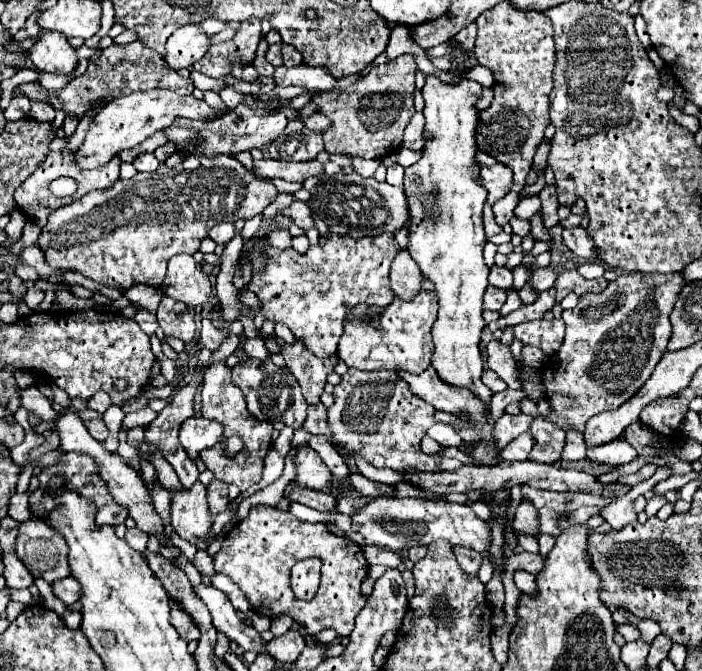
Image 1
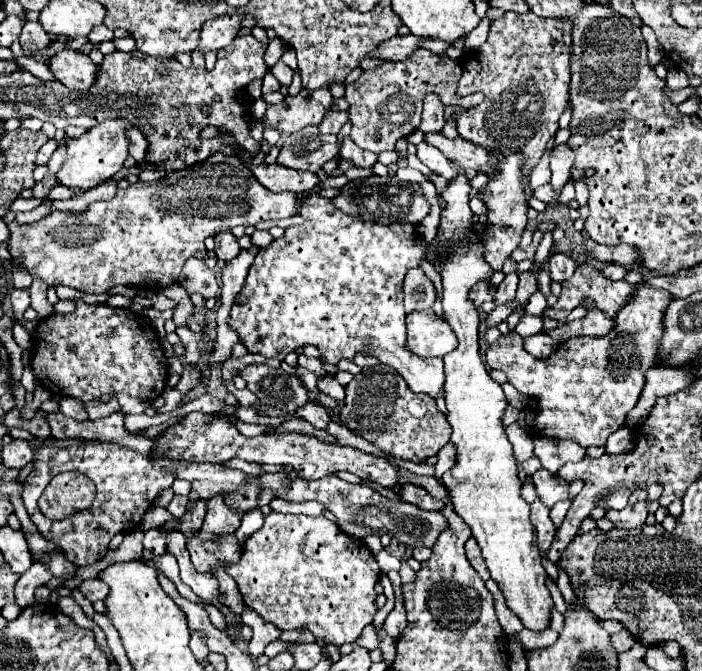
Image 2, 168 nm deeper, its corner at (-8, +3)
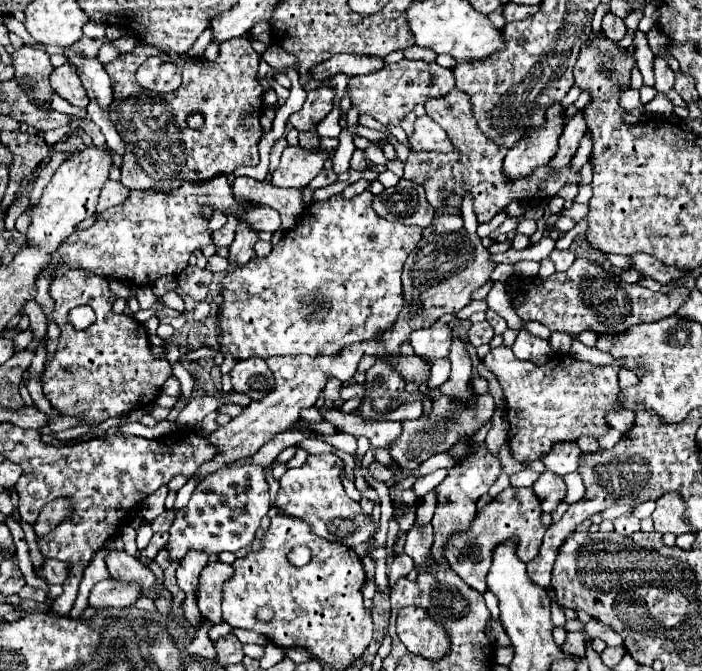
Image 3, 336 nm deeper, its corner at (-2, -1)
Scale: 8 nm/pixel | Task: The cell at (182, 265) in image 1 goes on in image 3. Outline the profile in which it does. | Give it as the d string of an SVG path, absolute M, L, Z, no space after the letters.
M188 266L176 276L176 282L184 290L184 294L194 298L196 302L202 302L208 296L208 286L212 282L212 274L206 272L204 268Z

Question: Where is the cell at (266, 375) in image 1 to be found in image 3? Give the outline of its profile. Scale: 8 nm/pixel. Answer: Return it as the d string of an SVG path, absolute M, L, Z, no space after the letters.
M262 358L238 360L230 372L236 392L248 394L252 400L260 400L274 386L274 376Z

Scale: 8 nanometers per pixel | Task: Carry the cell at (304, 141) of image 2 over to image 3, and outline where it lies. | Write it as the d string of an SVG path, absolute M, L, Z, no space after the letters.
M288 146L280 158L278 168L272 172L270 184L278 188L306 188L312 178L322 170L326 160L326 152L318 150L302 150L300 146Z

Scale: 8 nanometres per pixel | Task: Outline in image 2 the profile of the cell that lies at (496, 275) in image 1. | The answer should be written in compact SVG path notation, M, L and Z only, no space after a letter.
M506 274L498 286L498 294L496 294L494 304L506 304L506 302L514 300L516 288L518 288L518 274Z

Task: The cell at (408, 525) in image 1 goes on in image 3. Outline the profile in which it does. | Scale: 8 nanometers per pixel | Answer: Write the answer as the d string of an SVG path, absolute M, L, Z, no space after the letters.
M334 454L309 455L304 466L288 468L286 474L280 478L280 490L276 494L274 506L282 508L286 516L304 520L316 536L334 544L342 544L346 548L354 548L356 544L364 542L376 530L376 526L364 522L366 518L362 514L360 504L356 504L344 492L344 486L340 482L343 466L343 461Z

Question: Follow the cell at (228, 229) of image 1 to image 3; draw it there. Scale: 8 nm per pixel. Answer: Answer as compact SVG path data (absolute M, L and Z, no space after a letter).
M214 254L214 256L208 258L208 266L206 266L206 270L208 270L208 272L214 272L214 274L216 274L216 272L226 272L226 270L228 270L228 260L226 260L226 258L220 258L220 256Z

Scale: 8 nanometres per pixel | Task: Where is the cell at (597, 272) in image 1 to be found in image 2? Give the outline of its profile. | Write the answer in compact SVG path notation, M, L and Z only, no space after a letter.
M606 264L602 270L602 276L612 280L620 280L624 278L624 274L626 274L626 266L620 266L620 264Z

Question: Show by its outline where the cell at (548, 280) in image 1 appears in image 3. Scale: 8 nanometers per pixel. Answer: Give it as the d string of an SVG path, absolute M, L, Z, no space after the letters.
M552 250L550 258L554 260L556 264L556 270L562 272L562 270L568 270L572 266L572 262L576 260L576 254L570 252L570 250Z

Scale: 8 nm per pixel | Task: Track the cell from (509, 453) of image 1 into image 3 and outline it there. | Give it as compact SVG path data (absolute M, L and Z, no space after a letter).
M526 468L514 476L510 476L510 486L512 488L530 488L538 480L538 472Z

